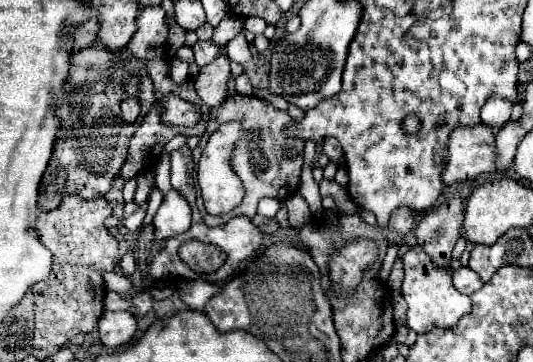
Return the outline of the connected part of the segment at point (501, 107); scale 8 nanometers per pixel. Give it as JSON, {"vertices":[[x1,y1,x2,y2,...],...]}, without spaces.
{"vertices":[[490,97,484,107,482,107,482,123,490,125,490,127,502,127,508,119,510,119,510,111,512,111,510,101,502,99,502,97]]}

